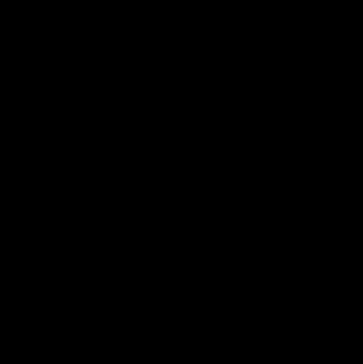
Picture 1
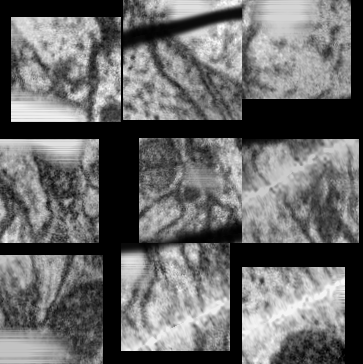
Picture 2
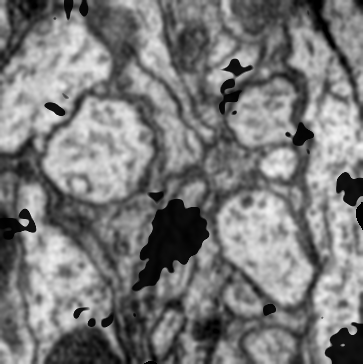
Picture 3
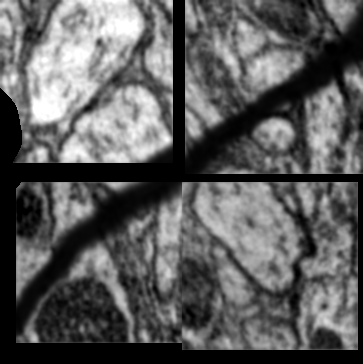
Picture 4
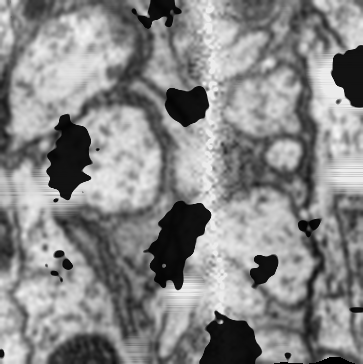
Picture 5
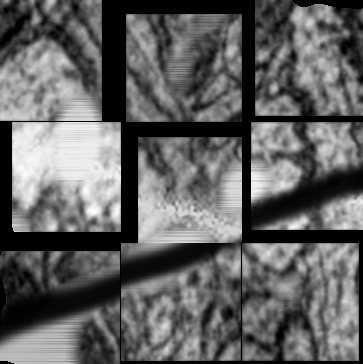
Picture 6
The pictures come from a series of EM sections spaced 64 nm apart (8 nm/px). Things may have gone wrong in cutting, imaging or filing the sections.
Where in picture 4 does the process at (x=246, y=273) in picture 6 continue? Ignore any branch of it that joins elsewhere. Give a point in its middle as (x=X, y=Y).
(x=238, y=289)

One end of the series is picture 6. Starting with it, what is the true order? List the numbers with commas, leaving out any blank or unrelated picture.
6, 3, 5, 4, 2

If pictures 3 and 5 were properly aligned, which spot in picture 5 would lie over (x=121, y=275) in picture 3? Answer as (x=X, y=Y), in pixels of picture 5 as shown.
(x=122, y=284)

